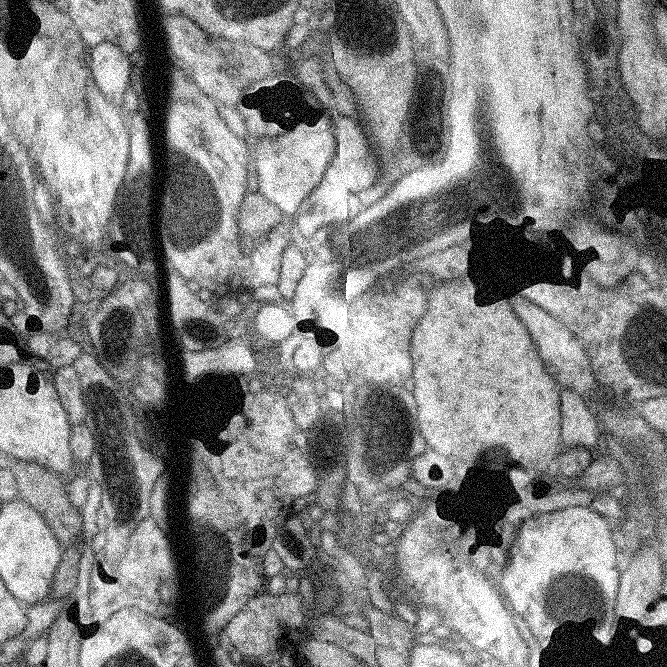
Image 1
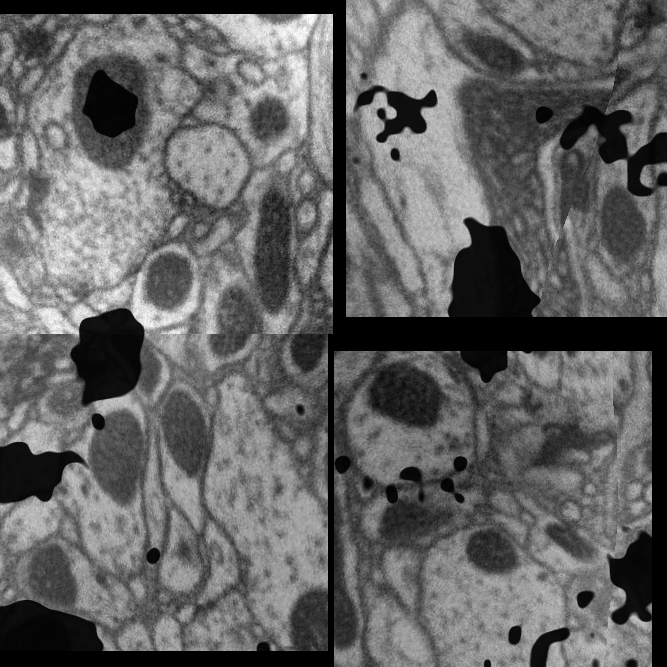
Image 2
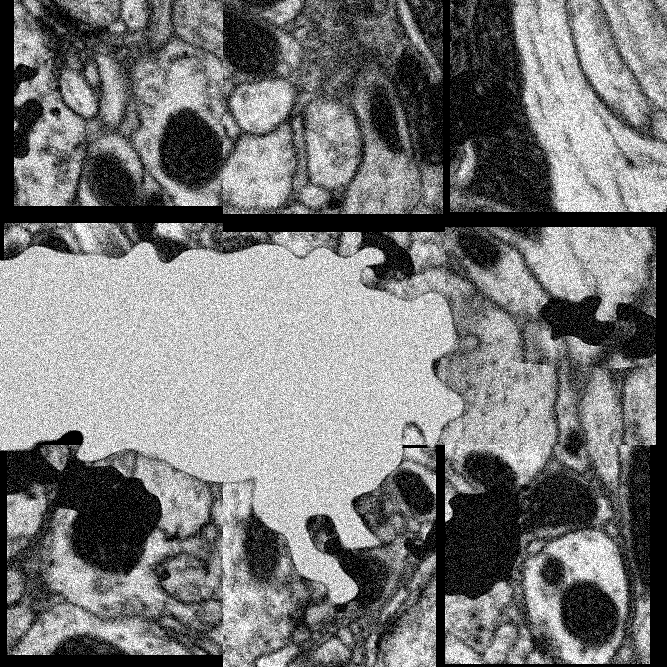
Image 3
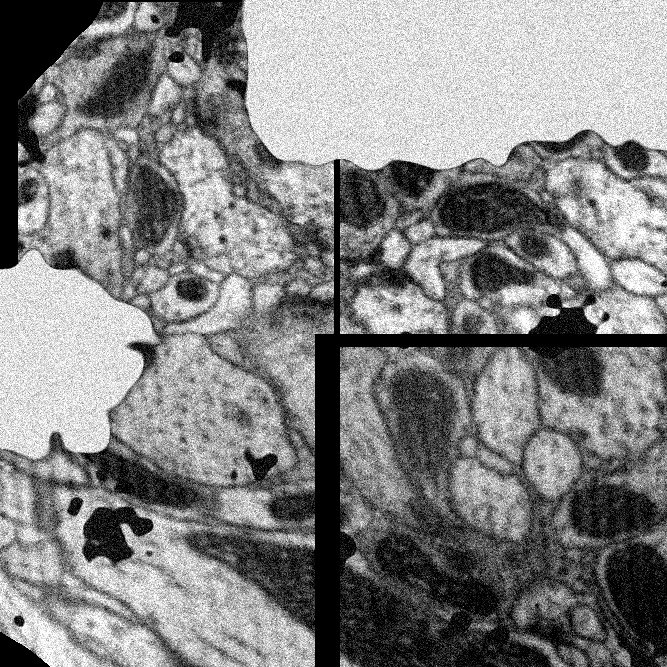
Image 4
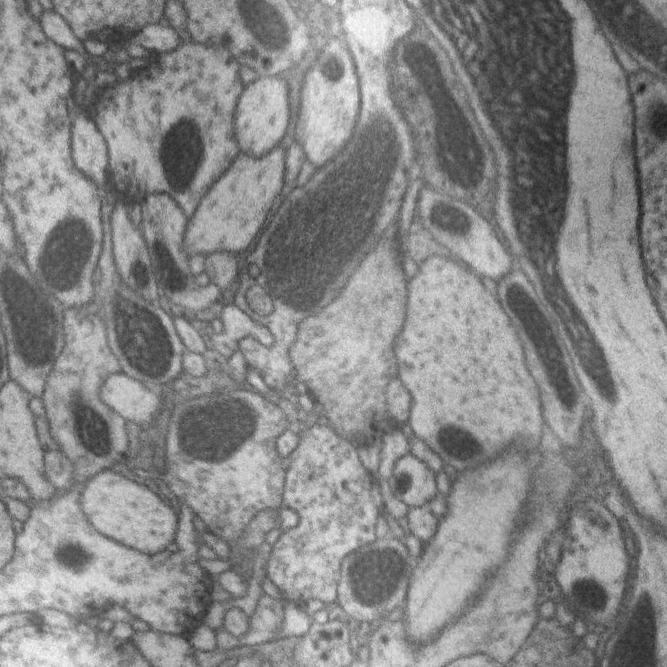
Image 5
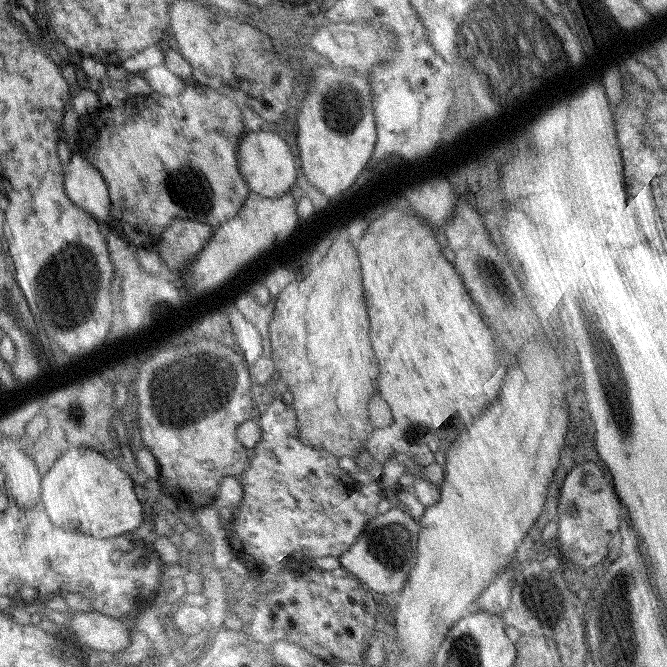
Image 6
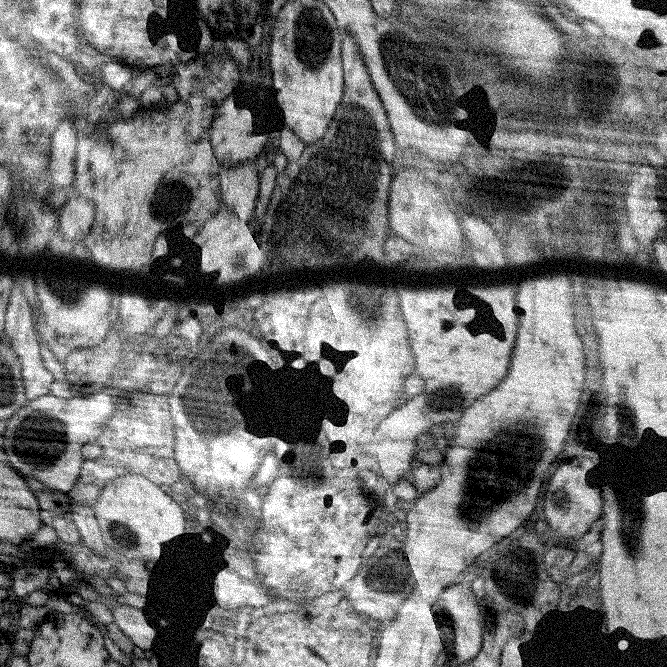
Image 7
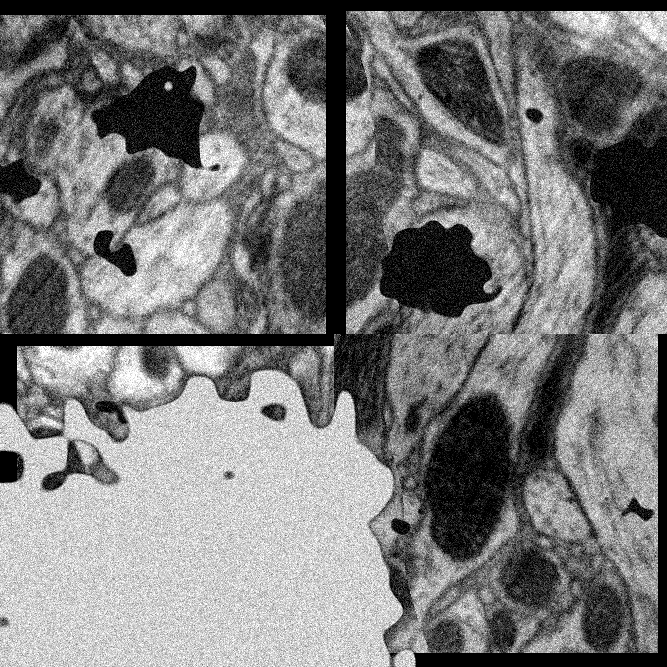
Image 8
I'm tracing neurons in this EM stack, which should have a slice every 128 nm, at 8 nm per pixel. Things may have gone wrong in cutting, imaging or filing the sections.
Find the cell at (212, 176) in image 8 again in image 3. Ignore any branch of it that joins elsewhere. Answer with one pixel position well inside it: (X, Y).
(259, 108)

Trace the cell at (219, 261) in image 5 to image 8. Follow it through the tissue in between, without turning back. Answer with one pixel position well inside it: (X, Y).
(217, 308)

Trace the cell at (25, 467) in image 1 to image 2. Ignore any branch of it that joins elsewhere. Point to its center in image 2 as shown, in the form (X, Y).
(324, 46)

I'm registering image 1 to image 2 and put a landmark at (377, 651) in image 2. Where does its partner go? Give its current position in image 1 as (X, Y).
(589, 364)

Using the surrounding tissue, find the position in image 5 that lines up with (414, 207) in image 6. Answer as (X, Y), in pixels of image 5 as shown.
(450, 241)

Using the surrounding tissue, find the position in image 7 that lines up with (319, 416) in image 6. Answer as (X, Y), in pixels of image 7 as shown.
(356, 424)

